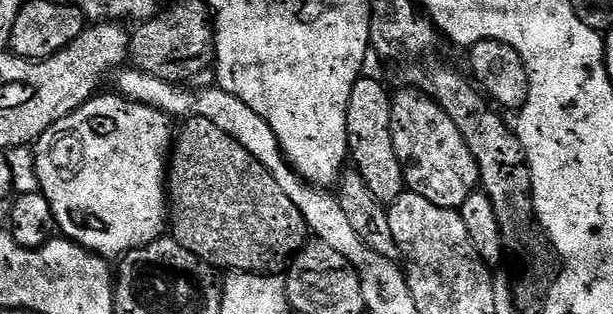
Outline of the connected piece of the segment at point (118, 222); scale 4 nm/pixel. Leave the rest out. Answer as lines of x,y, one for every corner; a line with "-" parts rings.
104,93
92,96
87,103
83,103
69,117
62,118
61,121
54,122
37,139
33,145
34,168
37,169
37,177
39,183
40,194
49,201
52,215
54,215
55,224
64,238
68,238
71,242
77,243
79,246
92,251
95,254
103,256
106,259
115,259
125,255
133,248
143,247
145,244
162,238
167,227
167,194
166,194
166,172
169,150
172,148
175,136
172,118
163,111
157,110
156,107
149,106
145,103
139,103
132,99
126,99
123,96
112,93
112,95
103,95

